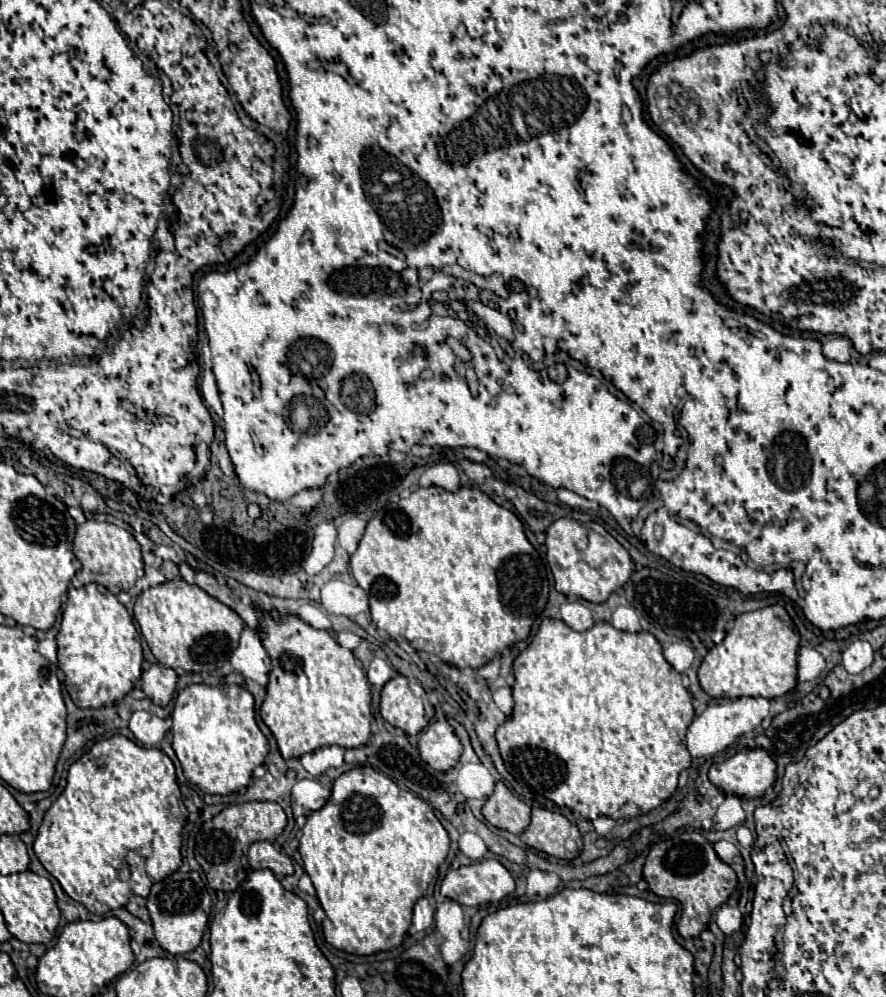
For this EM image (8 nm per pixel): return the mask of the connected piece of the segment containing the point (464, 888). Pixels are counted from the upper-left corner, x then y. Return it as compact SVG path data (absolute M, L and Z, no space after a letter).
M482 860L478 864L450 870L440 886L440 892L462 906L478 906L498 902L512 894L514 878L498 860Z

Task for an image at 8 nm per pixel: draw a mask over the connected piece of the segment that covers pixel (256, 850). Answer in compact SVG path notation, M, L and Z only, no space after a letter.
M254 842L248 850L248 862L254 870L260 868L270 868L276 876L286 876L286 874L294 874L294 866L292 860L282 854L274 844L270 842Z

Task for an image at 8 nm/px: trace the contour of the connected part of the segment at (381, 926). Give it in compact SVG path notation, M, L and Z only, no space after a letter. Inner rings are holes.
M356 766L350 772L344 772L334 780L332 796L326 806L308 816L298 848L304 870L326 912L326 920L322 922L326 942L358 956L398 948L412 924L412 906L438 874L438 866L446 860L448 846L448 832L422 798L400 790L388 776L370 766Z

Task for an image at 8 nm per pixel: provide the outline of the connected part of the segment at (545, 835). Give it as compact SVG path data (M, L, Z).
M534 808L528 828L520 834L520 840L526 846L546 852L554 858L566 858L568 838L576 842L578 850L582 850L582 836L578 828L570 824L562 814L550 812L546 808Z

